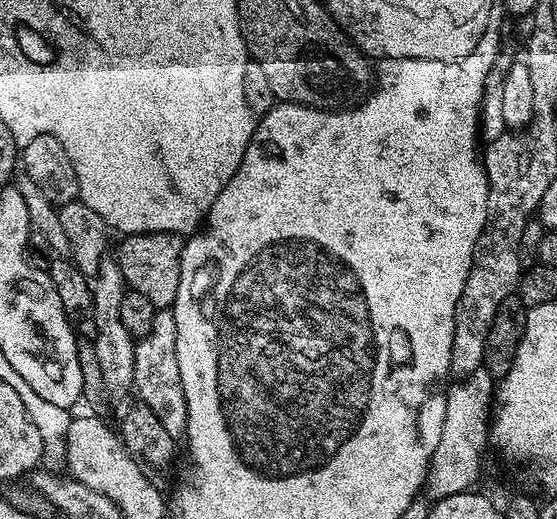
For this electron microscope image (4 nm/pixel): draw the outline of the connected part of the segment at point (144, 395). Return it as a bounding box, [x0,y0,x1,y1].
[133,309,187,440]

